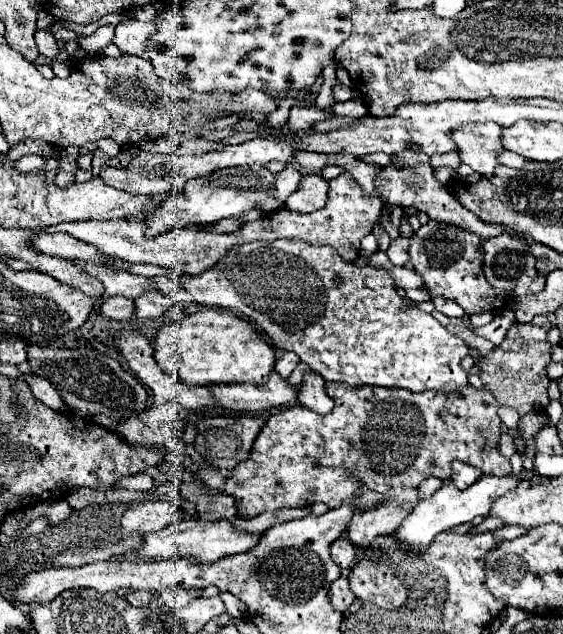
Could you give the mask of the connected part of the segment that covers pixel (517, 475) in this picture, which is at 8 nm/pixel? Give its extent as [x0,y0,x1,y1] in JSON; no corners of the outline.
[393,455,523,547]

